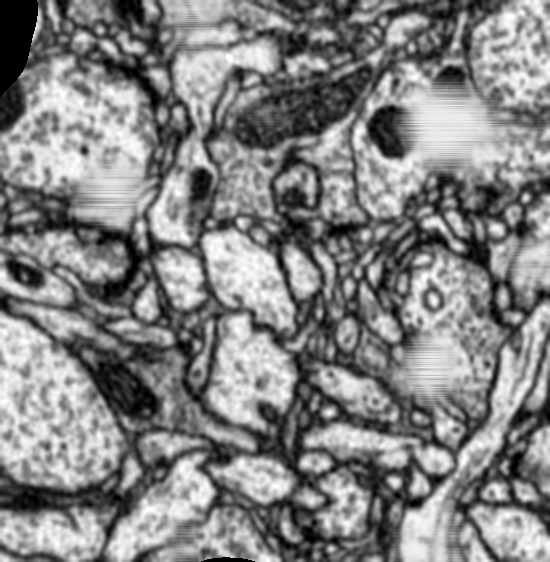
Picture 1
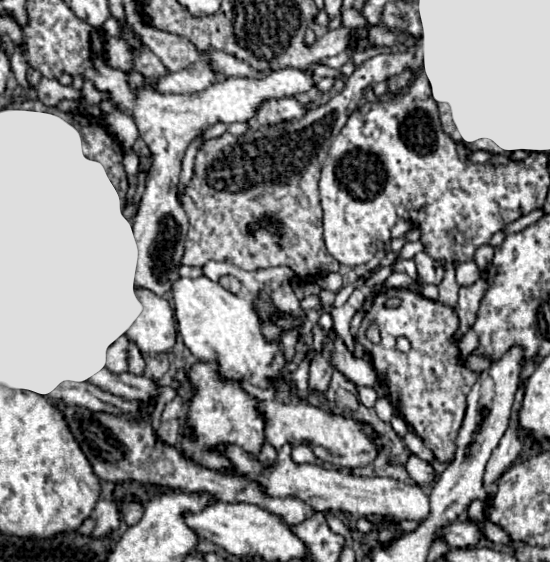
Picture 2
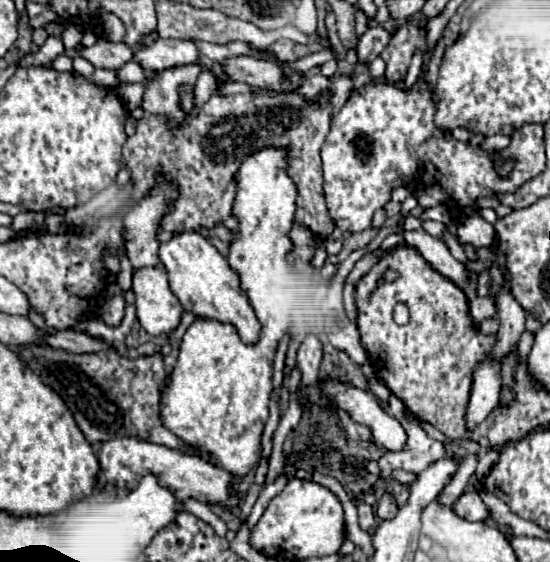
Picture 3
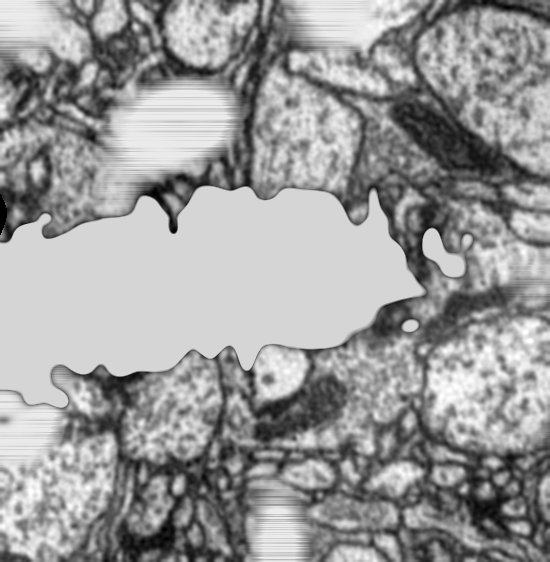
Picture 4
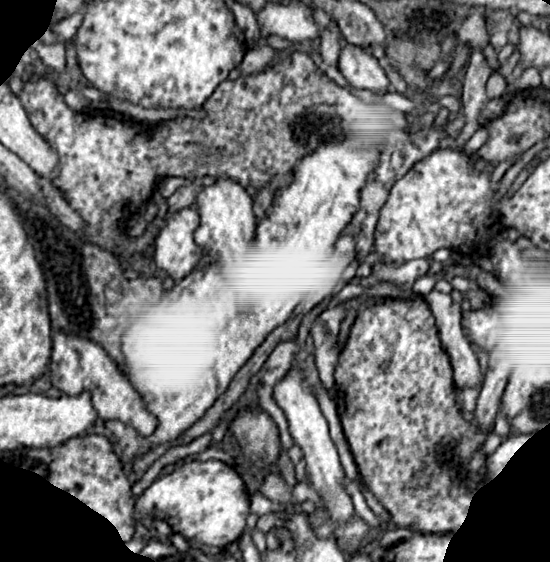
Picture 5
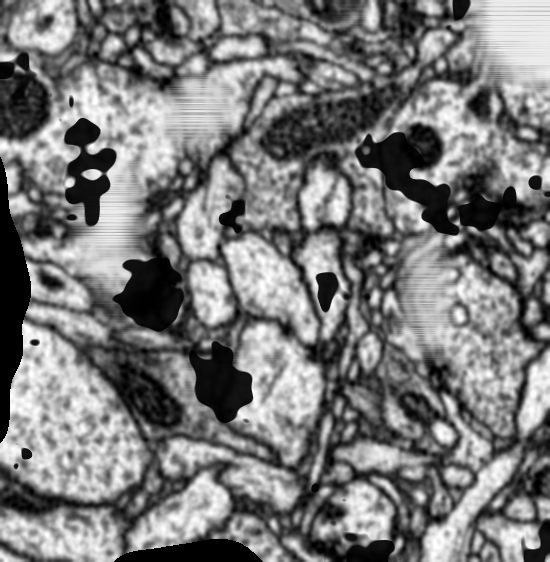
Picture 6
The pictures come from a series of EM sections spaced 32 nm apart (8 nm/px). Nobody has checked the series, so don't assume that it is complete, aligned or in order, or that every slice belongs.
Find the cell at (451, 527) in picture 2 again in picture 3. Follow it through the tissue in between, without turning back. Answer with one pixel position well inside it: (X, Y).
(470, 507)

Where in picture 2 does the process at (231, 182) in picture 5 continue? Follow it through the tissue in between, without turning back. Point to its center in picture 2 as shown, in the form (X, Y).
(216, 326)

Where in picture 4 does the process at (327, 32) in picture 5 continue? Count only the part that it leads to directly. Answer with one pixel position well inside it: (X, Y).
(346, 469)

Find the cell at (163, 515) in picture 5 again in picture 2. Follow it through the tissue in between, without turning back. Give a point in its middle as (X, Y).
(324, 547)

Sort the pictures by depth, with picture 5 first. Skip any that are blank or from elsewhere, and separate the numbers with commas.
5, 4, 3, 6, 1, 2

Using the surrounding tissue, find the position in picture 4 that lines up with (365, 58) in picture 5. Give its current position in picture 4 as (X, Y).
(318, 487)

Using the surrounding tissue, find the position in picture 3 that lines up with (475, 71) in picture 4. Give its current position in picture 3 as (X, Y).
(39, 453)

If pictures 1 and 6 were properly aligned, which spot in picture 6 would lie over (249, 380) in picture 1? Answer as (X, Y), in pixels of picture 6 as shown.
(273, 392)

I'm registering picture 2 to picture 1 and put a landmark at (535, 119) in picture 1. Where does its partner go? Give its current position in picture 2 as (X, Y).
(502, 161)

